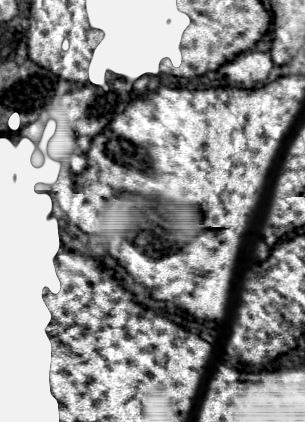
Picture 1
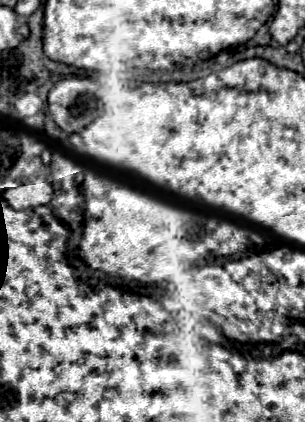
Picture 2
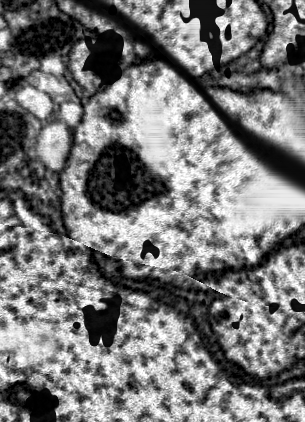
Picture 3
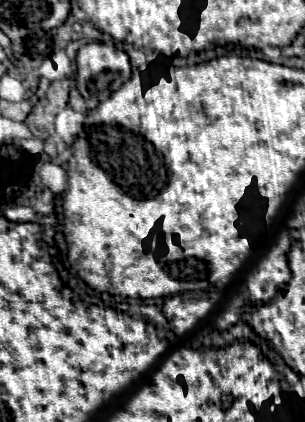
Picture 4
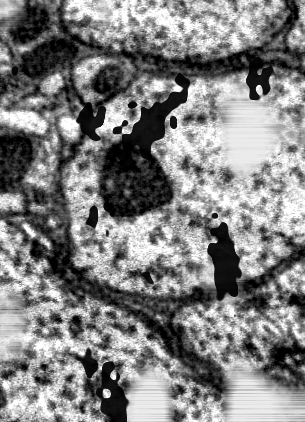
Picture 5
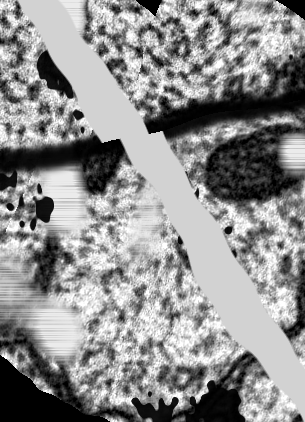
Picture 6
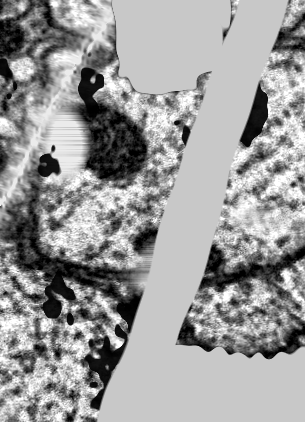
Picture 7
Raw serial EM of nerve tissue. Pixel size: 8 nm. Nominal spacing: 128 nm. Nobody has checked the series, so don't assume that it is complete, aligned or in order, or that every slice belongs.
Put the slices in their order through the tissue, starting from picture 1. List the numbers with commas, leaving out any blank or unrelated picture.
1, 3, 5, 2, 7, 4, 6

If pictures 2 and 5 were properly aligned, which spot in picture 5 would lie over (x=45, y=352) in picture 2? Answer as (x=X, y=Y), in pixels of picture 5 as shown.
(x=27, y=353)

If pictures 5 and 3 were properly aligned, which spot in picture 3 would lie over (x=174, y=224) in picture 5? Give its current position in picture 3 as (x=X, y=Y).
(x=163, y=207)

